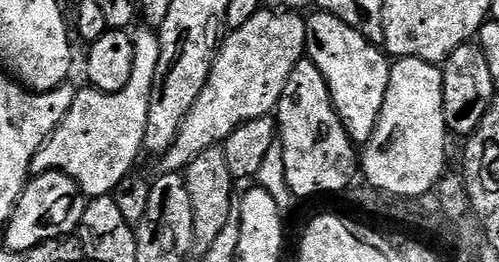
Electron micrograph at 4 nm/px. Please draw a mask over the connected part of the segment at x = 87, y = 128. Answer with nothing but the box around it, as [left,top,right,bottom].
[32,25,160,199]

